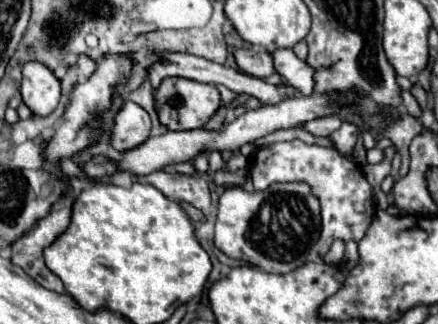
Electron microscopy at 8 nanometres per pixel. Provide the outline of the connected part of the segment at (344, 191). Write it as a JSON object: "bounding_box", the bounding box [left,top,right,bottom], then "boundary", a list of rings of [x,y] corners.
{"bounding_box":[250,141,374,255],"boundary":[[[302,141],[292,143],[276,143],[270,149],[262,151],[260,161],[254,161],[250,169],[250,177],[254,181],[254,189],[262,191],[274,181],[306,181],[312,187],[312,193],[320,199],[322,205],[322,235],[320,235],[320,255],[324,255],[332,241],[360,241],[374,219],[374,203],[372,203],[372,187],[366,181],[362,169],[350,157],[342,157],[332,147],[306,145]]]}

